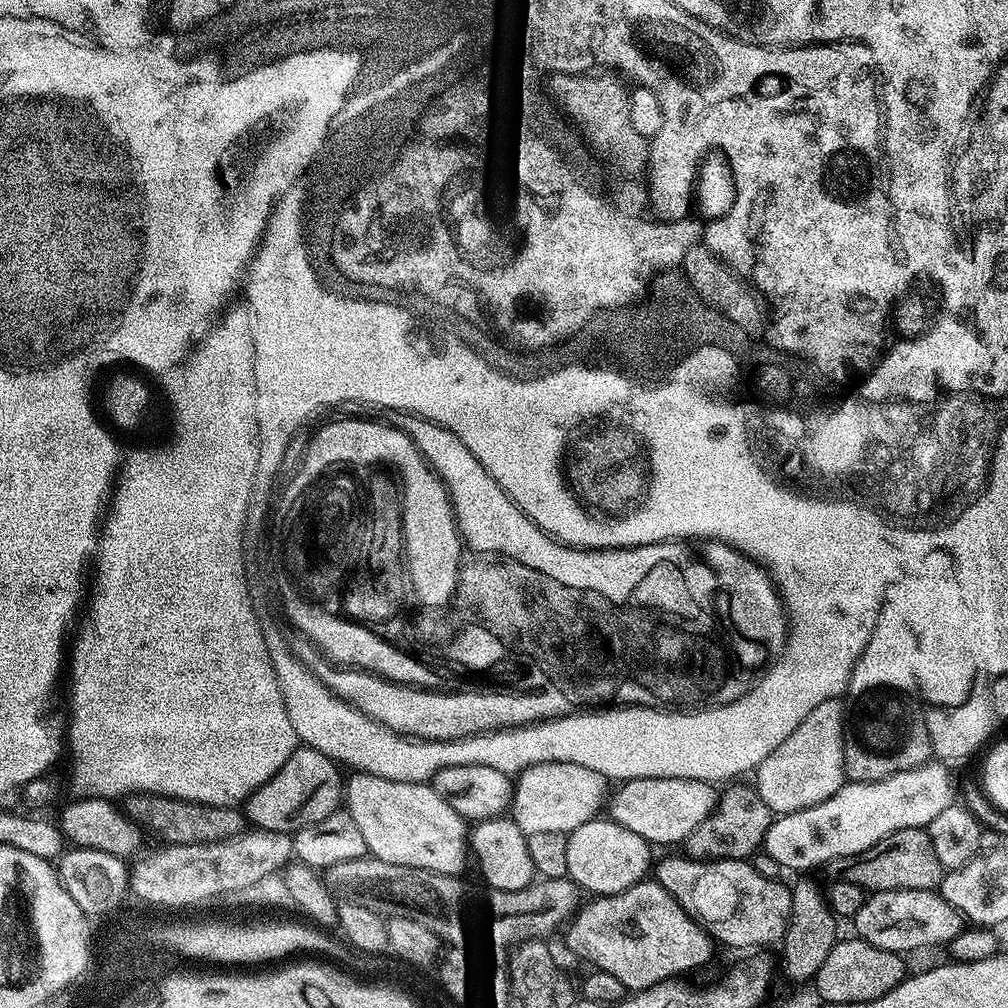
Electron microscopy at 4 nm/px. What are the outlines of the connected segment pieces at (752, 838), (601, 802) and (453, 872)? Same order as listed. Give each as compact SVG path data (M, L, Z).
M732 782L727 785L728 788L719 793L716 797L714 810L694 830L687 838L686 852L695 860L748 860L759 853L764 847L764 839L768 833L764 829L764 820L773 820L774 814L766 802L762 802L760 792L751 783L740 784L744 782Z
M542 762L538 766L523 768L515 777L510 819L527 837L551 832L567 834L597 819L609 796L610 781L598 774L598 770L590 770L574 762Z
M353 771L344 786L346 811L354 818L362 838L366 838L368 852L375 859L398 866L421 868L427 872L437 872L443 876L460 876L464 859L470 856L470 828L463 816L457 814L454 806L446 802L432 788L431 783L390 782L390 778L378 778L378 774Z

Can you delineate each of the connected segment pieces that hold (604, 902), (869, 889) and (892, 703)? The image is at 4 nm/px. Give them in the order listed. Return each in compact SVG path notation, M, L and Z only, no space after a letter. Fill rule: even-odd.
M645 878L613 896L597 895L589 900L592 901L588 905L585 903L567 925L567 943L579 959L581 956L586 963L592 964L588 966L614 974L614 978L618 978L618 982L622 982L627 989L649 988L664 980L683 977L683 972L702 967L712 956L714 941L707 930L655 879Z
M907 828L890 833L874 846L870 846L870 850L859 852L857 856L843 856L828 861L826 871L828 871L829 881L845 880L864 889L865 893L871 894L899 888L936 890L939 889L946 870L938 862L938 854L934 854L934 846L930 842L927 831L922 828Z
M894 688L882 690L869 690L867 695L872 705L861 714L860 720L849 719L844 726L844 750L856 750L864 752L874 758L882 760L896 760L902 758L904 750L908 746L914 746L914 732L926 730L926 718L924 717L925 705L920 696L907 692L898 694Z

